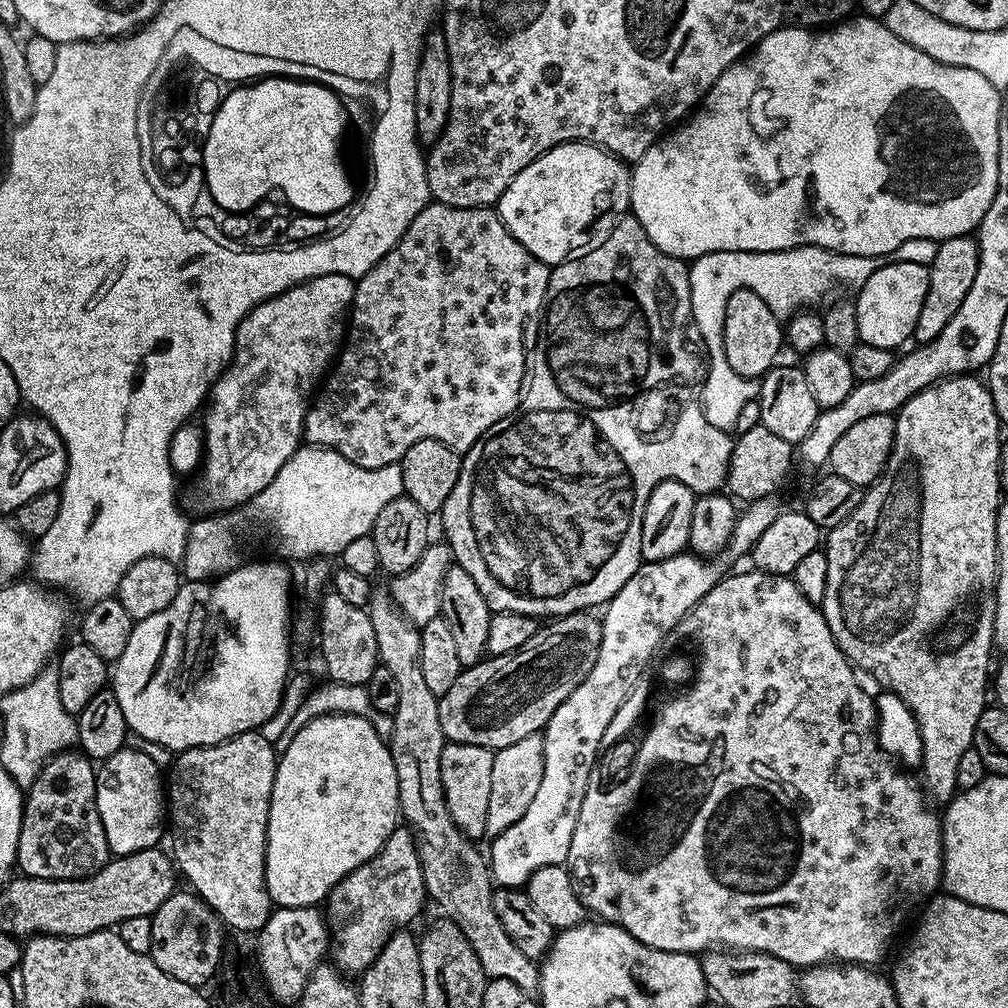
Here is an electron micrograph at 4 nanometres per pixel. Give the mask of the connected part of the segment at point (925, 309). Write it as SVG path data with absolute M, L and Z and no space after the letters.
M971 235L955 236L949 240L941 240L936 245L936 253L928 270L928 289L926 302L922 302L922 311L918 314L918 326L914 333L917 345L928 344L936 340L942 330L946 330L946 322L958 314L958 306L966 299L970 291L970 282L974 282L974 274L978 271L978 246Z

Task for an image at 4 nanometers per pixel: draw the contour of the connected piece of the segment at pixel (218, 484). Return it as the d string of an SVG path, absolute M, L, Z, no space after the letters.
M322 274L314 277L313 280L303 280L301 284L296 284L293 288L287 288L282 294L263 300L261 304L256 304L250 309L246 318L242 318L242 322L236 331L236 348L232 351L232 362L212 385L206 407L202 412L202 417L204 416L204 424L202 423L204 458L198 469L198 475L195 477L195 479L197 478L196 493L192 496L193 502L204 511L201 513L224 514L232 510L228 508L236 508L239 504L247 505L262 490L266 490L266 486L270 486L270 482L274 482L278 470L282 470L282 466L286 466L288 459L296 452L297 448L301 447L304 435L304 419L308 413L308 405L313 399L318 385L325 379L330 365L337 359L342 341L346 336L346 325L350 320L352 299L355 293L356 285L353 277L343 276L342 274Z

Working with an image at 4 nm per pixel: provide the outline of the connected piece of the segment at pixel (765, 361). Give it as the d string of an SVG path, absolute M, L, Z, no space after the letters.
M739 288L726 304L724 326L724 353L727 364L739 379L763 377L776 363L780 348L784 346L782 322L766 302L749 288Z

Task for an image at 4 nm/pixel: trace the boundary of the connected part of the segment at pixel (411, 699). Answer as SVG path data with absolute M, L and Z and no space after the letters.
M373 591L371 600L366 609L370 622L374 622L374 638L378 638L378 654L380 664L390 674L394 674L398 686L398 710L392 713L393 734L390 739L394 770L398 774L398 802L400 803L400 816L403 823L411 828L416 841L418 858L422 866L424 891L441 908L443 915L452 920L466 934L466 942L474 946L474 954L478 954L478 962L482 962L485 976L493 980L514 982L523 992L535 993L540 987L540 969L537 961L526 958L518 946L502 930L502 922L498 922L498 914L494 914L492 893L494 881L492 873L488 871L488 862L485 853L476 849L477 845L468 839L464 831L450 818L450 810L446 806L444 787L442 786L442 750L446 743L442 724L438 718L440 701L426 686L426 681L420 669L420 628L401 614L396 603L392 601L387 591Z

